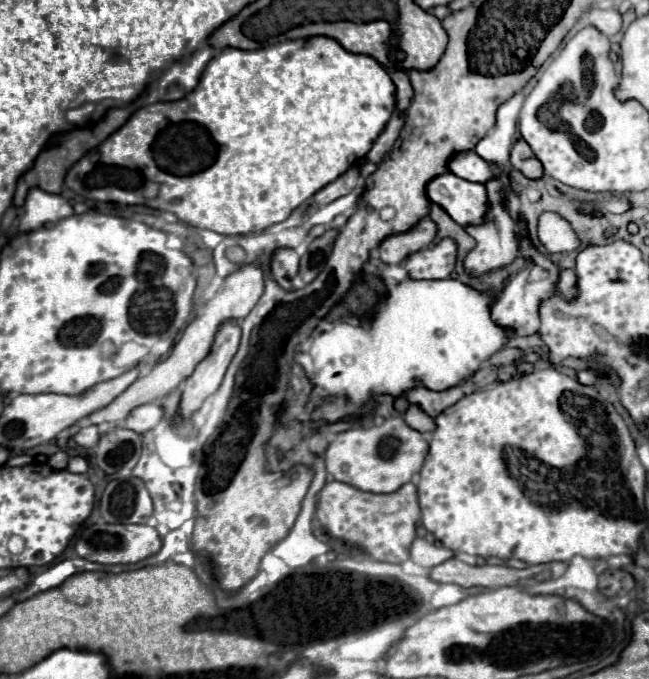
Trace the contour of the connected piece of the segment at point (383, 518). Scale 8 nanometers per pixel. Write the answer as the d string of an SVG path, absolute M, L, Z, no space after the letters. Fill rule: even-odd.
M327 481L317 493L317 523L325 529L329 537L351 543L377 561L403 563L409 559L409 549L415 539L415 529L419 521L419 501L415 483L405 483L393 493L377 495L359 491L341 481Z

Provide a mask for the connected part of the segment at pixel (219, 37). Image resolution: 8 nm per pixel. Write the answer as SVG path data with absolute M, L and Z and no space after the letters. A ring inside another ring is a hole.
M245 9L235 15L233 19L229 19L227 23L223 23L211 37L209 37L209 45L215 49L215 51L221 51L225 47L237 47L237 49L259 49L261 43L249 39L243 35L241 31L241 23L245 21Z

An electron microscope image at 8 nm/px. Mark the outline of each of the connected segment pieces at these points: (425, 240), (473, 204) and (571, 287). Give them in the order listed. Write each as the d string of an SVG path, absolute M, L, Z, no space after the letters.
M425 217L407 233L387 237L379 247L381 259L389 265L399 265L409 255L413 255L421 249L427 249L435 241L435 237L437 237L437 225L433 219Z
M451 171L435 177L427 187L429 199L441 205L459 225L481 225L491 207L483 185L463 181Z
M561 269L561 271L559 271L557 289L559 289L565 297L571 297L571 293L575 293L575 273L573 273L573 269Z

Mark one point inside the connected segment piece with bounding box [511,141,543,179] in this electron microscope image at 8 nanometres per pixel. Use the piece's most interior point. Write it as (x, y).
(526, 162)

